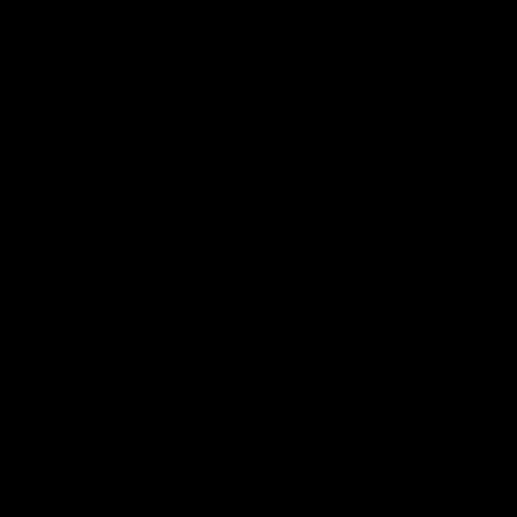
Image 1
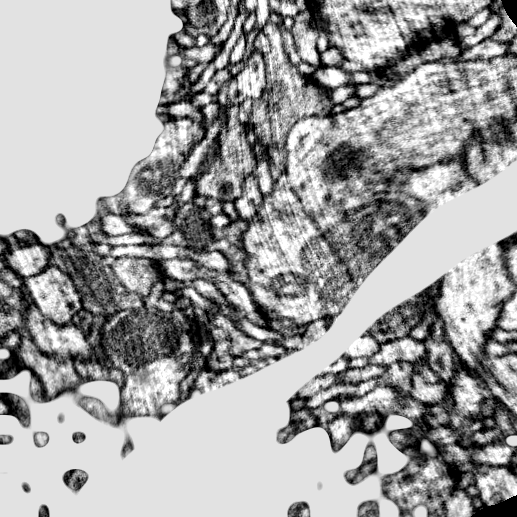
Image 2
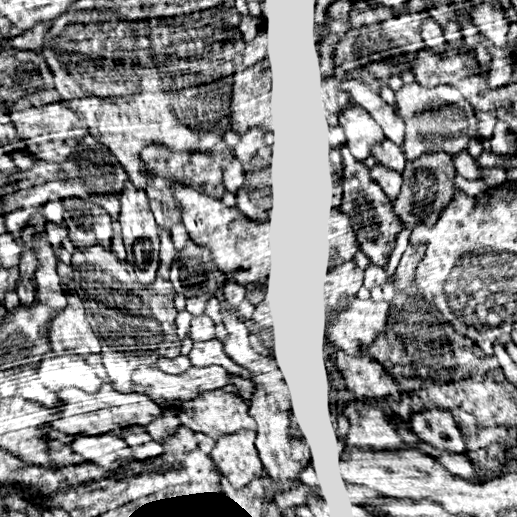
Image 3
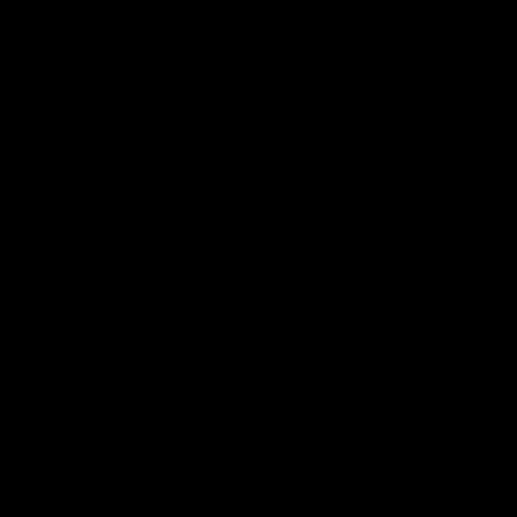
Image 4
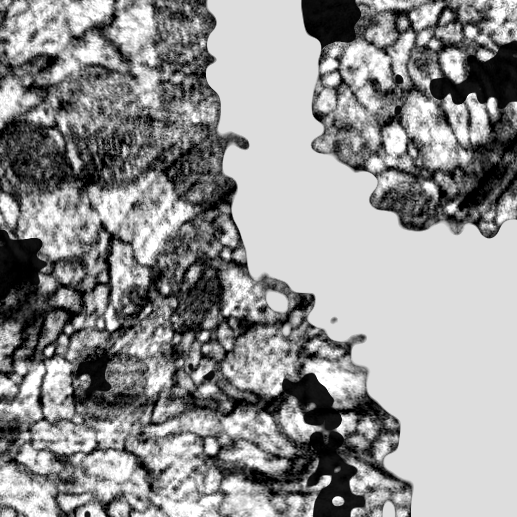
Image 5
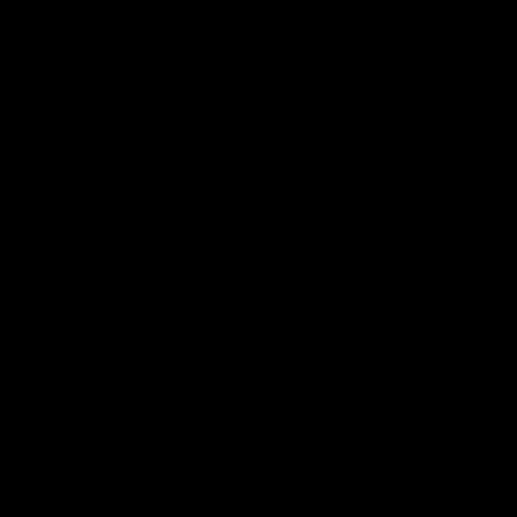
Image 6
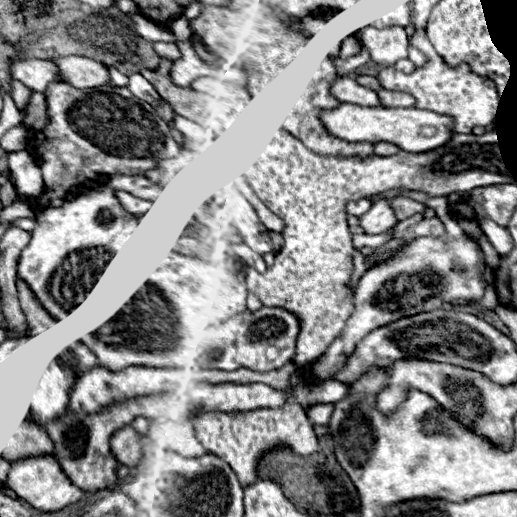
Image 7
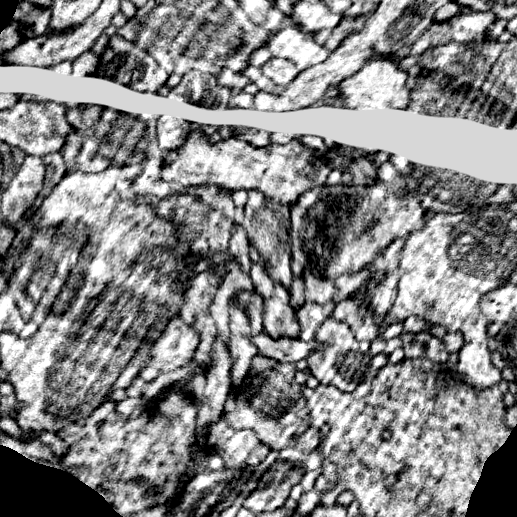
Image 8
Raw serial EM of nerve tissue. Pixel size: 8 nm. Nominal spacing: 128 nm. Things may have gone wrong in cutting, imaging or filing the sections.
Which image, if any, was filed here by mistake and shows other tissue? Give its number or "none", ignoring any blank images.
7

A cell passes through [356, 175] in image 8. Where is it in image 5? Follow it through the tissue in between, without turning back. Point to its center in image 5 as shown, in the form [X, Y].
[319, 347]

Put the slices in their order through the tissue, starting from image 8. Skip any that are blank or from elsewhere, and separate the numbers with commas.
8, 3, 5, 2

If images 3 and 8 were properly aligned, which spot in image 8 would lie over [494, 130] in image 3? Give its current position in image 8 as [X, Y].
[404, 380]

